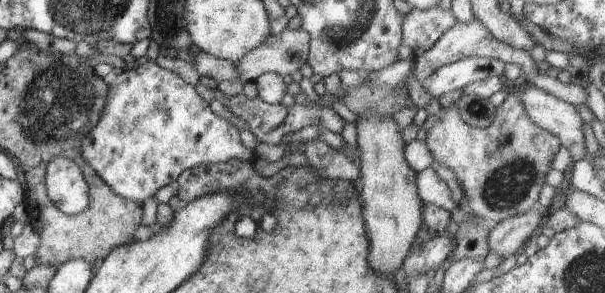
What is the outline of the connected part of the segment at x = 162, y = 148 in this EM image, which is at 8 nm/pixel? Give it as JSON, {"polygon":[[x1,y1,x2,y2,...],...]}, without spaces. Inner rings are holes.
{"polygon":[[149,59,144,65,140,65,137,69,132,69,128,71,123,71,119,75,111,76,109,80,109,89,107,91,107,101,105,107,103,107,103,113,101,113,101,119,99,123,95,125,93,131,89,131,89,135,83,139,82,155,83,159,87,161,87,165,91,165,97,173,97,177,101,177,107,185,113,190,113,193,135,201,135,203,145,203,147,199,151,199,161,189,172,182,177,182,178,177,186,169,191,169,193,167,209,164,220,164,227,163,231,159,237,159,237,161,242,161,243,163,252,163,257,159,255,151,251,151,241,143,239,137,239,130,227,121,225,118,217,116,211,108,207,101,201,98,201,95,195,90,195,87,191,84,187,84,179,75,175,74,171,70,160,67,155,60]]}

